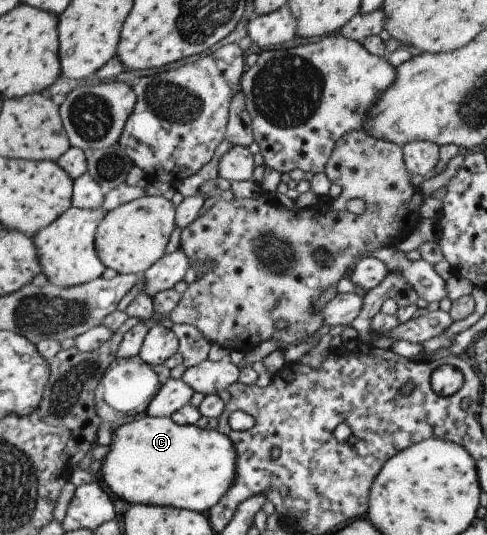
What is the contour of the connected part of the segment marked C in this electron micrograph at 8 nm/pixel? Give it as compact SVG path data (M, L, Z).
M145 413L143 416L138 417L136 421L129 422L128 425L123 425L115 432L112 433L112 443L110 449L105 455L102 461L102 478L107 487L111 489L113 493L123 501L126 501L130 505L133 504L145 504L156 505L165 507L176 507L186 510L193 510L203 512L209 512L221 500L228 494L237 478L237 446L233 443L233 440L229 438L227 434L223 434L219 430L211 430L209 428L201 429L195 425L179 425L176 424L171 417L153 417L151 414Z

